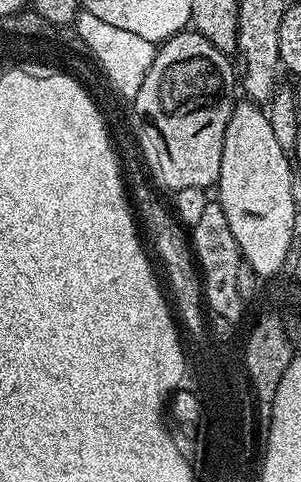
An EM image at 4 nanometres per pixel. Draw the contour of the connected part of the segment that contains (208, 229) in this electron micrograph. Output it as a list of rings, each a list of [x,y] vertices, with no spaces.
[[[209,201],[202,212],[202,221],[190,228],[190,250],[202,280],[203,302],[207,310],[212,310],[220,321],[229,316],[240,321],[246,310],[246,304],[239,299],[237,292],[237,274],[242,256],[238,241],[234,241],[234,233],[230,233],[230,224],[226,222],[226,213],[222,213],[219,202]]]

